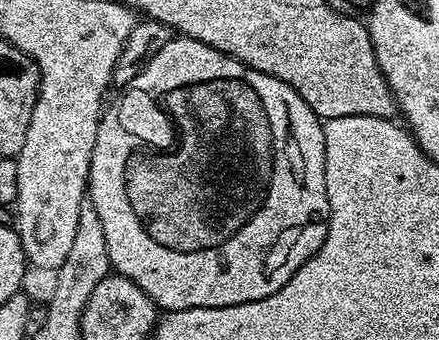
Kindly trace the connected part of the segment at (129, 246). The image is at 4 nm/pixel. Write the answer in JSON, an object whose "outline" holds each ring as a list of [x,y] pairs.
{"outline":[[[181,35],[175,36],[167,45],[160,47],[160,51],[156,51],[156,55],[152,55],[150,60],[146,62],[140,75],[136,75],[136,79],[132,79],[132,83],[125,86],[119,93],[122,94],[119,95],[118,102],[111,109],[109,106],[103,112],[98,124],[96,147],[92,147],[90,184],[88,186],[88,199],[92,203],[92,207],[96,207],[96,215],[100,215],[100,227],[104,227],[104,243],[108,243],[108,259],[111,270],[117,276],[127,277],[132,283],[136,283],[136,287],[140,287],[140,291],[144,291],[144,295],[148,295],[148,299],[152,299],[155,307],[162,311],[184,311],[196,307],[236,307],[240,303],[252,303],[256,299],[268,299],[268,295],[276,295],[276,291],[280,291],[280,287],[284,287],[284,283],[288,283],[288,279],[292,279],[292,275],[296,275],[296,271],[300,271],[302,264],[308,259],[312,259],[312,255],[316,255],[320,251],[328,231],[328,219],[330,218],[328,191],[326,190],[328,180],[326,149],[328,149],[328,143],[324,139],[323,122],[314,114],[312,107],[308,107],[308,103],[304,103],[304,99],[300,99],[300,95],[296,95],[296,91],[292,91],[292,87],[288,87],[288,83],[284,83],[272,75],[264,75],[204,43]]]}

